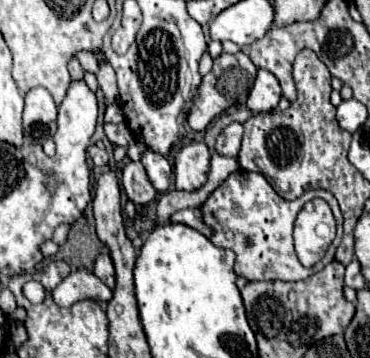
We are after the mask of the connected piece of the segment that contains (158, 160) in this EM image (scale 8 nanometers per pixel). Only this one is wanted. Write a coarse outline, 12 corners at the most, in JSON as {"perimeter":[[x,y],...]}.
{"perimeter":[[142,151],[144,165],[158,193],[170,185],[168,159],[154,151]]}

